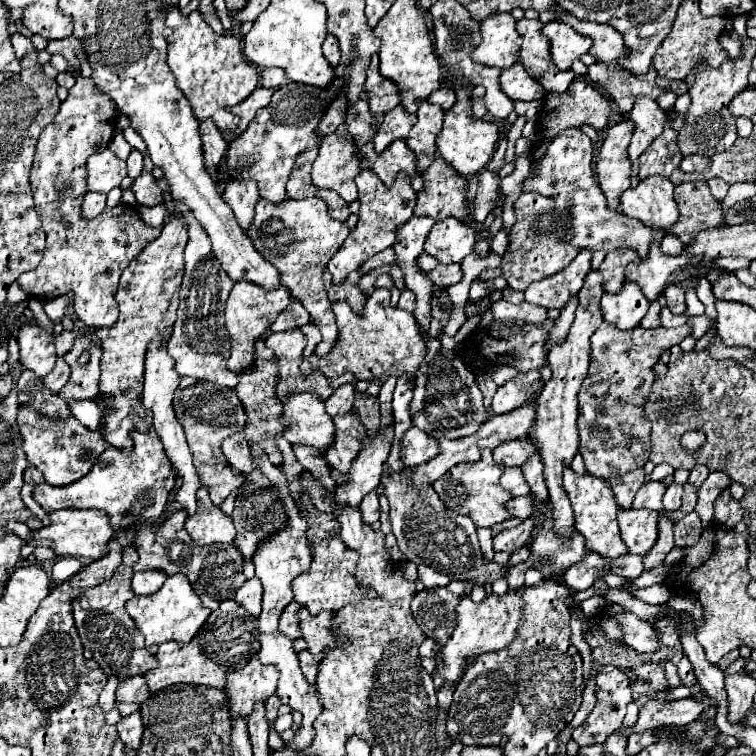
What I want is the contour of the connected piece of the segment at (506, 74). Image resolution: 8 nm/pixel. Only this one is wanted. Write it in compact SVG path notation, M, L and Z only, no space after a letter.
M520 62L502 70L500 84L502 84L504 94L512 100L530 102L530 100L542 100L546 96L540 82L534 80L532 76L528 76L528 72L524 70L524 66Z

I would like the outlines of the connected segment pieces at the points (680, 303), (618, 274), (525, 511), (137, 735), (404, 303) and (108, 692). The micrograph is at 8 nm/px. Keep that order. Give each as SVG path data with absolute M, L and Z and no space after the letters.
M670 284L666 290L664 290L664 296L668 300L668 308L672 314L684 314L686 312L686 304L684 304L684 288L676 286L676 284Z
M618 248L614 252L608 254L608 258L604 258L602 266L598 268L600 274L604 276L604 292L608 294L618 294L622 290L624 284L624 270L630 262L640 260L636 256L636 252L628 250L628 248Z
M524 496L524 498L512 498L506 502L506 508L512 516L526 520L528 516L534 514L534 498L532 496Z
M134 712L126 718L122 718L118 724L118 736L120 740L124 742L126 748L130 750L138 750L140 748L140 742L142 742L142 732L144 732L144 726L142 726L142 720L140 720L140 712Z
M404 288L404 290L400 292L400 302L398 302L398 308L414 312L414 306L416 306L416 296L412 294L412 290Z
M110 678L100 694L100 706L104 708L104 712L110 712L116 708L116 688L118 688L118 682Z

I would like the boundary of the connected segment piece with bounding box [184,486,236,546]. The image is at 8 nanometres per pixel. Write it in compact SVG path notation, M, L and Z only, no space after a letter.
M202 486L198 490L198 510L196 514L186 518L186 530L192 536L192 540L200 546L212 544L212 542L226 542L232 544L236 536L236 528L232 524L232 518L226 516L212 500L208 498L208 488Z

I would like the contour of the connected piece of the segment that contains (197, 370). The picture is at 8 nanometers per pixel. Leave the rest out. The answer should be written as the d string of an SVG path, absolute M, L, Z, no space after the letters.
M173 199L172 204L175 208L184 210L186 222L190 226L188 228L190 240L184 250L186 274L184 274L184 282L182 282L182 290L180 290L178 318L174 324L174 334L168 342L168 352L176 360L178 374L216 382L216 384L228 386L228 388L236 388L236 382L240 380L240 376L230 372L226 366L230 346L228 346L228 332L224 330L224 304L234 286L234 280L228 278L228 274L224 274L220 262L212 254L208 234L204 234L202 226L190 214L188 207L184 206L180 200Z

